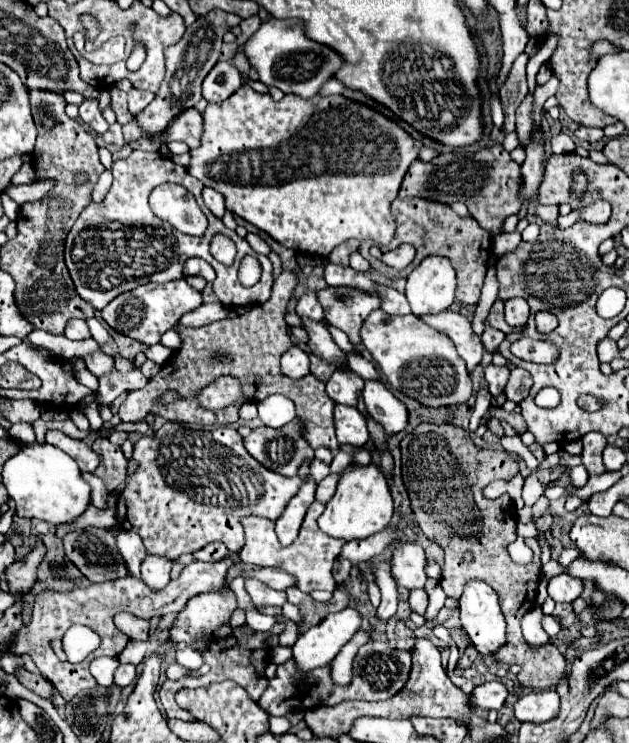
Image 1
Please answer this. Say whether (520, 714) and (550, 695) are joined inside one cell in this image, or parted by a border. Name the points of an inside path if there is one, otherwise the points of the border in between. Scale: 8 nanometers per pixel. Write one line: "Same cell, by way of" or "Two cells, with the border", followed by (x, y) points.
Same cell, by way of (537, 714)

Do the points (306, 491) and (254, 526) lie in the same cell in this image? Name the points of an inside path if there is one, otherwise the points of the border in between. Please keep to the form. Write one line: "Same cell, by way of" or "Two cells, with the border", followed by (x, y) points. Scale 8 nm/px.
Two cells, with the border (276, 520), (276, 534), (279, 541), (286, 546), (293, 544), (293, 541), (295, 541), (299, 534), (307, 509), (316, 500)

